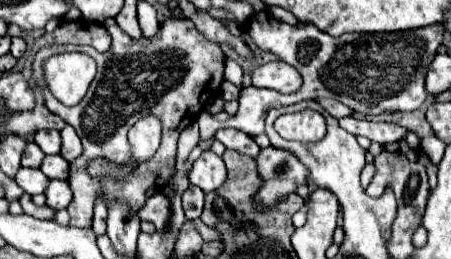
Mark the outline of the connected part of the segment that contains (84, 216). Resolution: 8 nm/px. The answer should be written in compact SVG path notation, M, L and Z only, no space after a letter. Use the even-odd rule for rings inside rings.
M105 19L103 25L113 37L109 51L99 53L83 45L53 45L53 47L43 47L35 55L33 63L33 77L45 95L45 105L49 107L51 113L59 115L65 123L75 127L83 143L83 155L71 163L71 175L69 175L69 185L73 189L69 215L71 215L71 225L75 227L91 227L93 203L99 191L105 191L107 203L123 199L137 213L145 205L147 197L151 197L153 193L161 191L167 185L167 181L175 171L179 133L185 127L189 127L197 119L197 115L207 107L209 99L203 99L207 85L209 85L209 95L219 91L225 67L225 53L219 49L219 45L203 41L193 21L177 21L177 19L165 21L153 39L145 37L131 39L127 33L121 31L115 19ZM63 51L81 51L97 61L97 75L91 81L87 95L73 107L67 107L61 101L51 99L51 91L45 87L43 81L45 61ZM145 115L155 115L163 123L161 147L157 149L157 153L151 159L139 163L133 169L133 173L125 175L123 179L87 175L87 161L95 157L103 157L115 165L125 165L131 161L127 129Z

